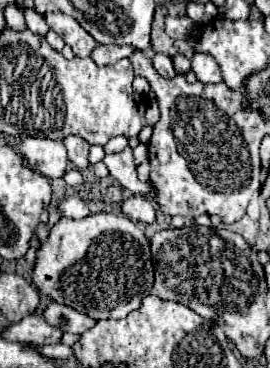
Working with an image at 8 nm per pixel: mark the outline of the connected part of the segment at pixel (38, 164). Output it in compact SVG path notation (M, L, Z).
M24 137L20 151L30 169L42 173L48 179L58 179L66 173L68 157L62 141L52 141L46 137Z

